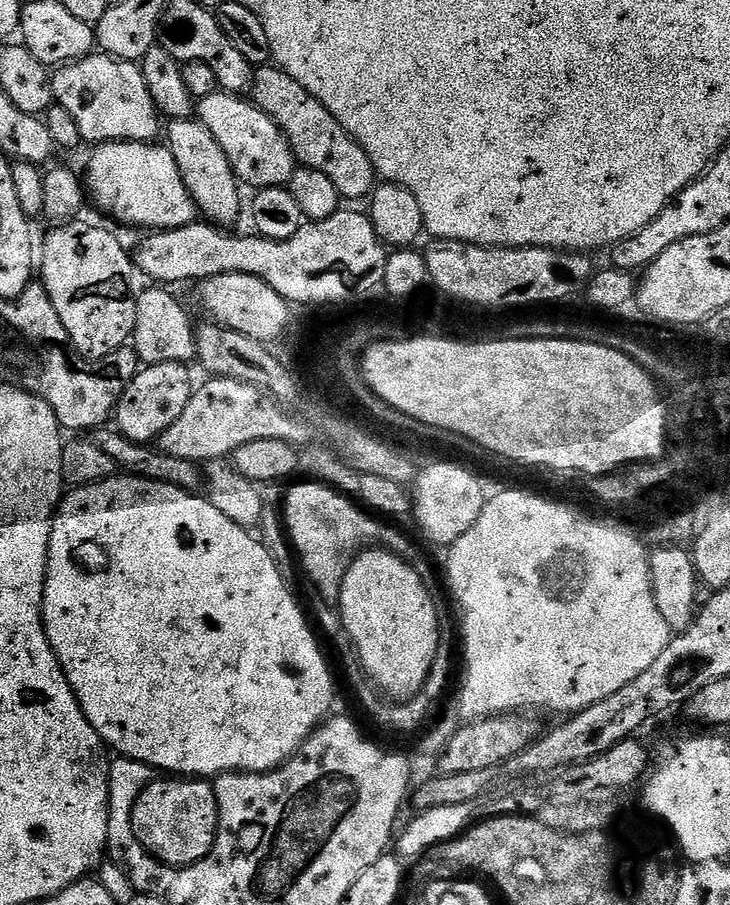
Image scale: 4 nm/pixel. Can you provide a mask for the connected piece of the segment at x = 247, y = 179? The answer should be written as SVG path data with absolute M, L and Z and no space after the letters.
M217 90L209 97L198 100L195 115L206 126L206 130L218 138L218 146L222 146L241 185L249 184L252 190L259 190L283 188L290 182L298 167L296 156L290 150L290 142L284 137L283 130L244 96Z

